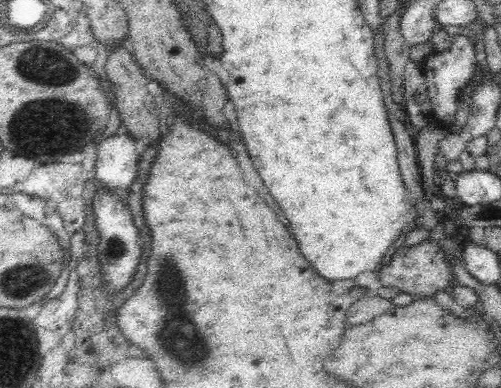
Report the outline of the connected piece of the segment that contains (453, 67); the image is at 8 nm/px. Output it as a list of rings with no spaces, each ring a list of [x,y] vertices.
[[[466,34],[454,36],[452,46],[448,51],[436,53],[435,56],[424,61],[422,64],[425,87],[431,97],[431,117],[442,126],[449,127],[454,121],[454,114],[458,109],[458,97],[464,89],[464,85],[470,85],[474,76],[474,45],[468,40]]]

